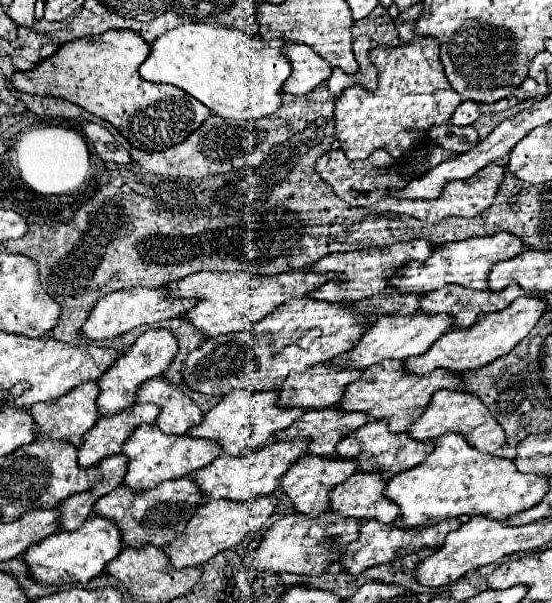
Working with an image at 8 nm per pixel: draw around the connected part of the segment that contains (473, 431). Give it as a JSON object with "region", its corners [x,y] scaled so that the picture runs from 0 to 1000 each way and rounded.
{"region":[[[793,647],[793,650],[786,650],[772,683],[764,683],[754,693],[754,700],[739,710],[736,720],[743,726],[757,730],[757,733],[768,733],[768,730],[786,730],[786,726],[812,720],[812,716],[826,716],[826,720],[844,723],[851,740],[859,740],[862,746],[884,750],[884,753],[902,750],[917,733],[913,713],[906,713],[906,703],[891,693],[891,687],[884,687],[884,677],[862,657],[841,653],[833,647]]]}

